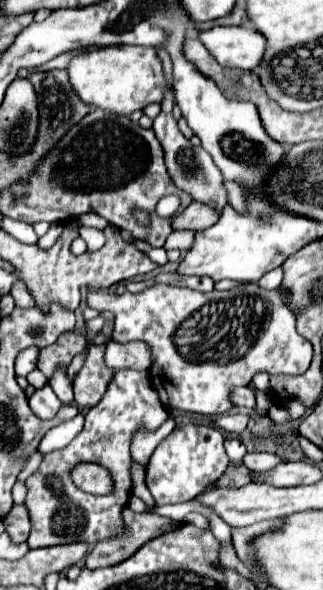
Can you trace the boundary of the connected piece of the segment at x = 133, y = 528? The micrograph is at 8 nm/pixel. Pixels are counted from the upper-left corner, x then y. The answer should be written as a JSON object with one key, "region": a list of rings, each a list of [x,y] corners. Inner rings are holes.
{"region":[[[125,506],[121,510],[121,518],[125,522],[125,534],[97,542],[85,558],[87,568],[95,570],[95,568],[119,564],[119,562],[127,560],[129,556],[133,556],[149,540],[153,540],[165,532],[171,532],[175,528],[175,522],[171,522],[165,516],[137,514],[129,506]]]}

